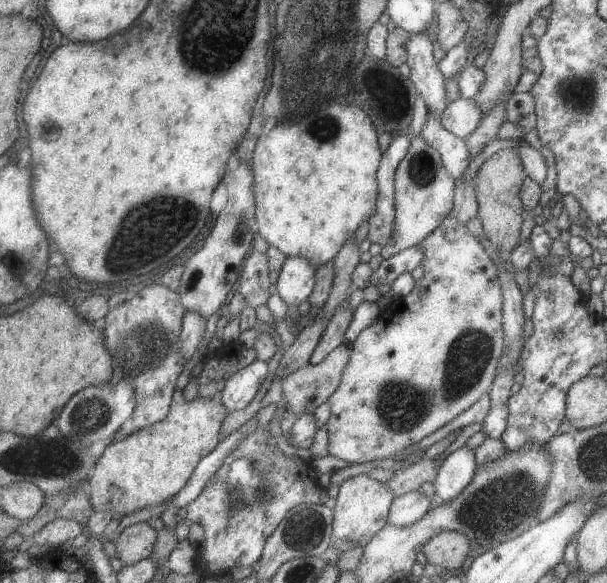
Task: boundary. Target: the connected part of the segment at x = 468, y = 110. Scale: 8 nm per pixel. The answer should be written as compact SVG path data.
M460 98L447 104L441 114L440 124L456 138L465 139L477 129L481 116L481 110L472 99Z

